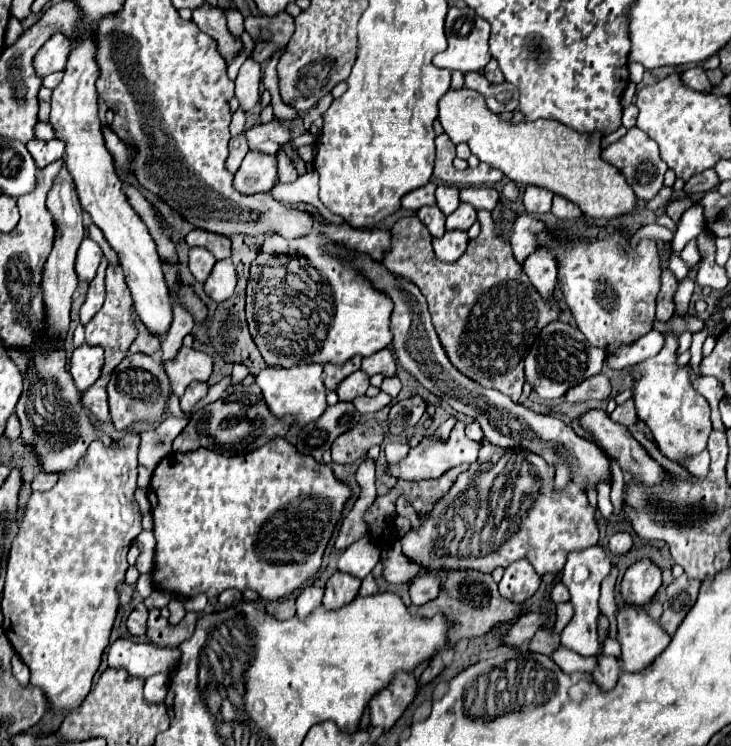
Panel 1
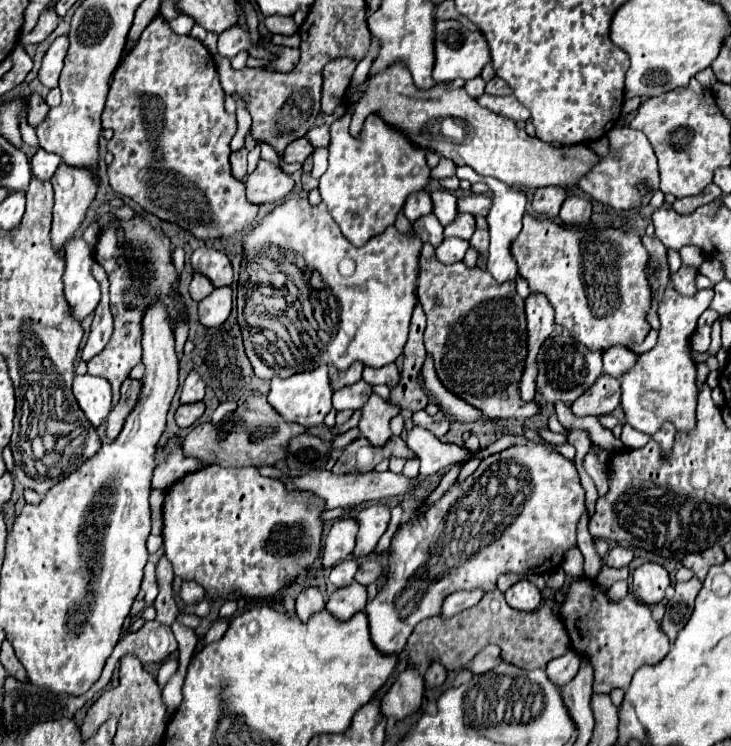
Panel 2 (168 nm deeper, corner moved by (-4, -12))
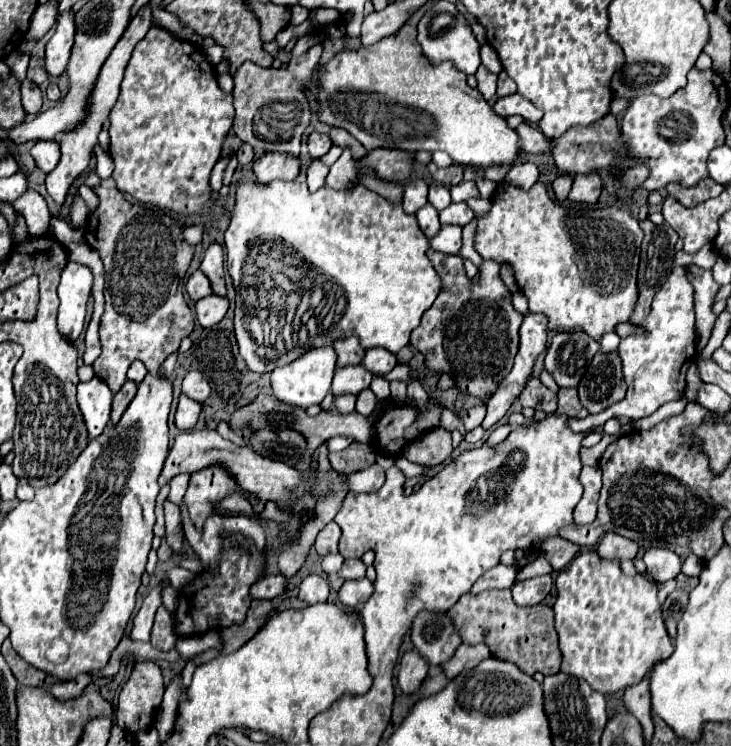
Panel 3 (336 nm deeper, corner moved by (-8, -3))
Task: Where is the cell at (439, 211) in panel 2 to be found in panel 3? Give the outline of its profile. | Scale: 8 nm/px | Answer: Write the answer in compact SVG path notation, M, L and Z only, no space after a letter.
M432 183L432 185L430 185L430 193L428 193L428 201L430 201L438 211L446 209L446 207L452 203L452 199L450 199L450 189L444 187L444 185L440 185L440 183Z

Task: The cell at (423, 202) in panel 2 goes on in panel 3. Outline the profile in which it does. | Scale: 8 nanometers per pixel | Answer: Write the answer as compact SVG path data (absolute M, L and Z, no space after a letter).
M418 179L418 181L406 183L406 187L404 187L404 201L402 201L404 211L406 213L416 213L426 203L428 203L428 185L426 185L426 181Z

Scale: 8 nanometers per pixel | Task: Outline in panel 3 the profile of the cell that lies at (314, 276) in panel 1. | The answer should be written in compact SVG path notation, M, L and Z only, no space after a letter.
M240 179L236 187L236 209L230 221L230 227L226 229L226 249L228 249L228 271L234 279L236 287L236 315L234 315L234 331L236 341L240 345L240 355L246 359L246 365L250 371L258 373L270 373L276 367L288 365L296 361L300 355L308 353L316 347L328 347L336 343L338 339L346 339L350 335L356 335L360 339L360 345L364 349L382 347L390 353L398 353L404 345L410 343L410 333L420 325L420 319L424 311L434 303L438 291L440 291L440 279L426 257L426 249L430 247L430 241L420 231L416 217L404 213L402 205L392 205L378 193L366 189L364 185L358 185L352 191L336 191L322 187L316 193L310 193L306 183L296 181L272 181L268 185L260 185L256 181Z

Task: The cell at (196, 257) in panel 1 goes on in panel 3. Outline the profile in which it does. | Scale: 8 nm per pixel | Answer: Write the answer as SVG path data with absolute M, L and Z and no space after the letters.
M194 271L194 273L190 275L188 283L186 283L186 291L188 291L188 295L190 295L194 301L198 301L198 299L210 295L210 293L212 293L212 287L210 287L210 283L208 283L208 277L206 277L202 271Z

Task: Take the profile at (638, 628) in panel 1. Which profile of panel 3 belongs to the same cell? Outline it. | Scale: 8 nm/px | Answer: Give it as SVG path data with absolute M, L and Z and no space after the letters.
M584 551L576 555L570 561L570 565L564 567L562 573L556 577L554 619L562 651L560 671L586 679L590 687L602 695L616 693L624 687L640 683L656 661L666 659L674 651L662 621L656 593L658 593L656 583L652 583L646 575L626 577L620 571L620 563L600 559L594 551Z

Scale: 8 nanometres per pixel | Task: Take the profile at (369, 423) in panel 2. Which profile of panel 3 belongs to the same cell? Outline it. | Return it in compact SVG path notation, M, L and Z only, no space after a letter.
M364 389L360 395L358 395L358 401L356 401L356 411L362 413L362 415L370 415L374 411L378 403L378 397L374 395L372 389Z

